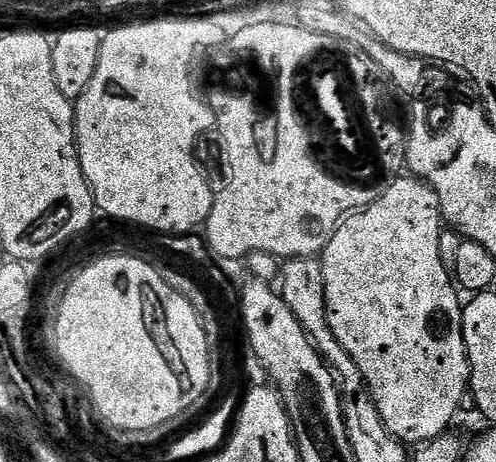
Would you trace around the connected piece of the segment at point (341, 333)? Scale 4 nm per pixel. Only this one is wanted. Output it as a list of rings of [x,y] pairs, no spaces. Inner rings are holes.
[[[406,177],[407,179],[395,179],[384,186],[382,193],[377,197],[377,201],[373,201],[360,210],[351,212],[342,223],[339,224],[339,227],[333,233],[333,237],[327,242],[327,247],[321,253],[321,262],[323,265],[323,284],[325,285],[325,301],[327,302],[327,320],[329,325],[333,329],[335,334],[335,339],[341,341],[341,345],[345,349],[345,353],[349,353],[349,357],[353,357],[353,361],[357,361],[357,369],[361,369],[363,374],[363,381],[366,387],[366,390],[369,392],[371,400],[377,405],[377,413],[381,413],[381,421],[385,421],[385,429],[389,429],[389,433],[393,433],[397,438],[402,439],[404,444],[407,445],[422,445],[435,439],[439,435],[444,434],[448,430],[447,427],[455,419],[455,414],[459,411],[459,406],[463,403],[463,395],[468,394],[469,384],[471,381],[471,366],[469,365],[469,357],[467,356],[467,350],[465,349],[465,337],[463,336],[463,308],[464,304],[459,303],[460,292],[457,290],[456,284],[453,282],[452,272],[448,269],[447,266],[441,261],[441,253],[444,250],[445,243],[443,243],[443,231],[445,232],[445,220],[443,218],[443,213],[439,209],[439,198],[434,189],[429,186],[429,184],[423,182],[422,179],[418,177]]]

